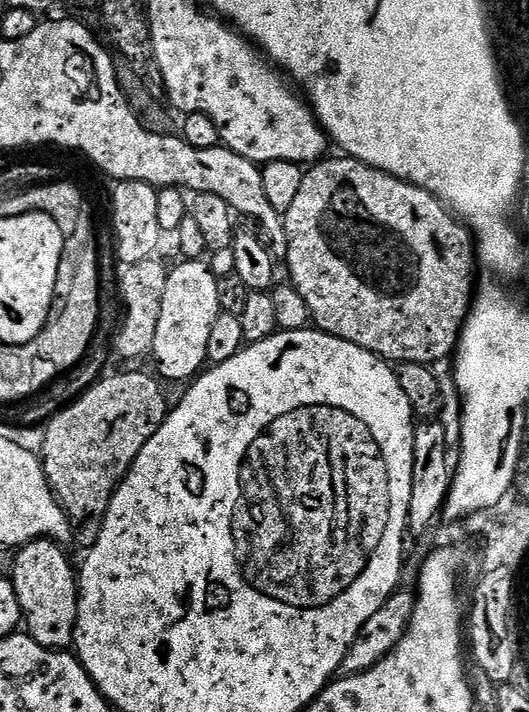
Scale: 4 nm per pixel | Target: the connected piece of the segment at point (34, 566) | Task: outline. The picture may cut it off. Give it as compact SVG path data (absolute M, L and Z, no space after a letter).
M37 538L17 551L14 570L10 572L27 635L53 650L69 649L76 633L78 576L64 551L55 541Z

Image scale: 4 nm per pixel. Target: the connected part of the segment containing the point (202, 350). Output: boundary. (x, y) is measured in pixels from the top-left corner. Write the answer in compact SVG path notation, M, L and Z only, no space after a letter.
M185 259L181 263L177 268L173 267L166 278L166 294L162 294L162 314L158 314L151 355L156 356L160 363L159 375L165 381L188 382L205 367L210 329L221 310L218 302L218 277L211 267L203 259Z

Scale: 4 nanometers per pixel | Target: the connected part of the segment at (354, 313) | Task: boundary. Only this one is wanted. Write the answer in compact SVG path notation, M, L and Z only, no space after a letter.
M340 158L344 160L321 159L313 163L305 171L302 187L294 197L290 210L283 213L284 233L288 239L288 272L290 282L306 298L306 306L310 306L312 324L321 332L342 338L346 342L354 342L354 346L362 346L373 352L375 356L389 362L414 362L433 366L447 361L455 353L460 342L460 332L464 329L464 321L472 307L474 284L472 275L478 272L478 257L474 251L474 237L467 227L441 201L431 196L425 188L416 184L407 184L397 176L386 174L382 170L363 164L361 160Z

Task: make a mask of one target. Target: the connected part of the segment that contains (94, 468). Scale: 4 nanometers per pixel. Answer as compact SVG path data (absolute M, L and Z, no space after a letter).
M120 372L117 376L107 376L97 380L67 408L57 412L43 429L42 463L48 485L73 525L80 527L81 524L84 528L91 524L99 525L103 521L116 487L124 481L124 475L132 469L142 446L150 442L150 438L162 426L170 411L170 404L164 401L164 392L160 389L161 381L155 375L152 377L144 372Z

